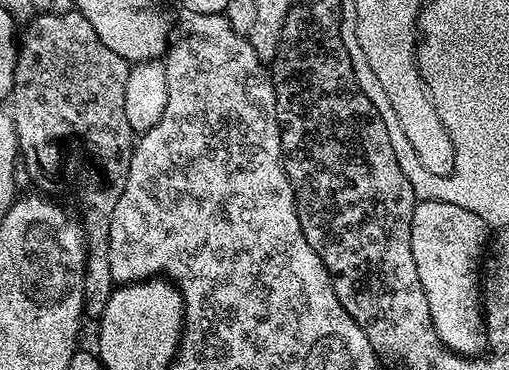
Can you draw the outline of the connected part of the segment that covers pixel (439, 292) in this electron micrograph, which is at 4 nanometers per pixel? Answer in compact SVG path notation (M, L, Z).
M439 200L415 203L412 214L412 258L416 258L416 270L428 294L430 313L438 337L447 348L459 354L477 353L474 351L478 348L478 328L480 332L484 324L478 271L488 244L486 231L488 225L485 221L463 206Z

